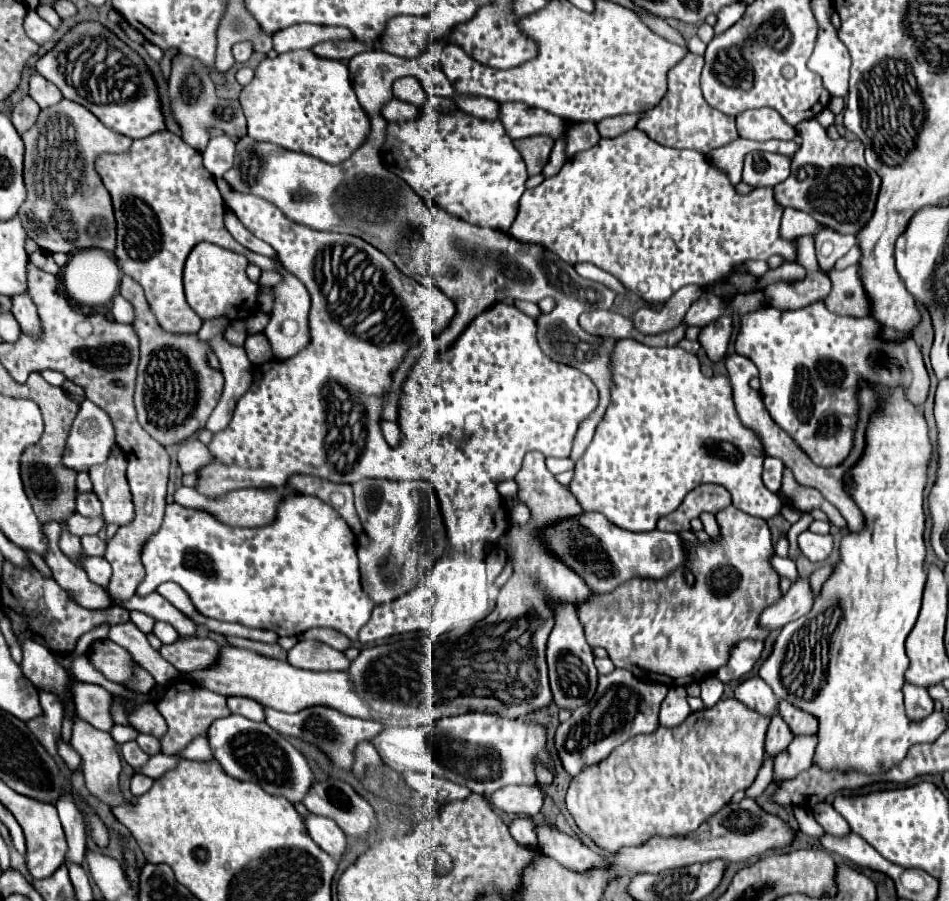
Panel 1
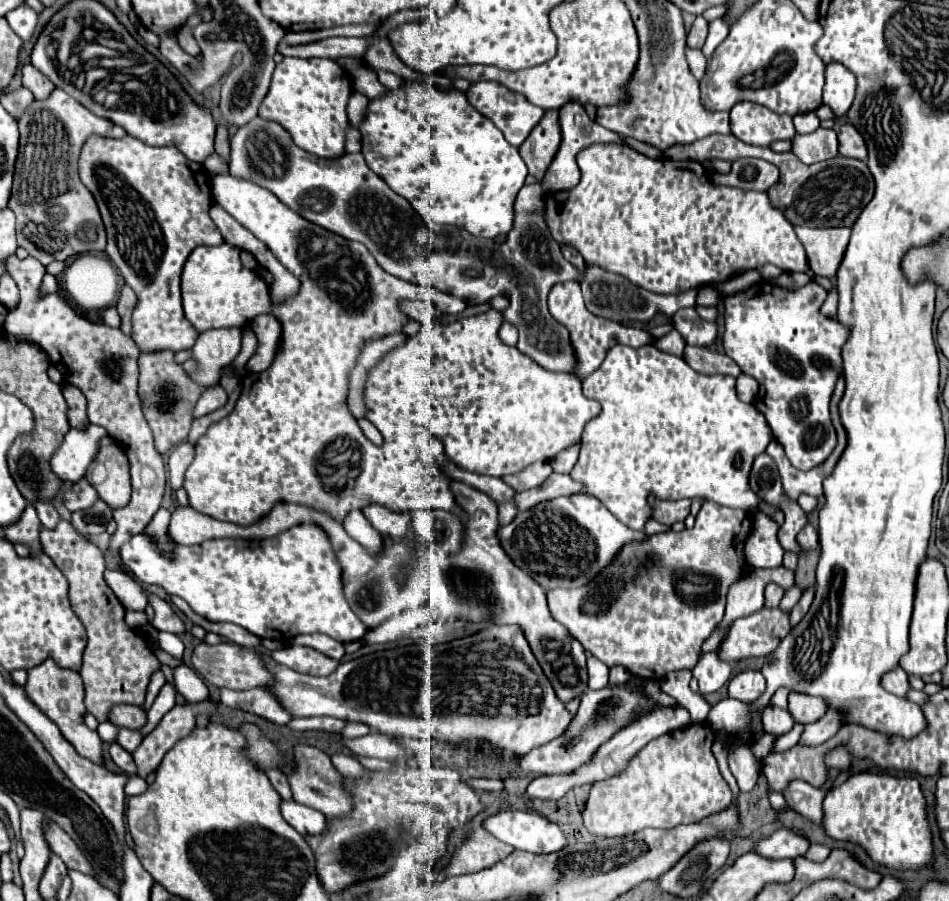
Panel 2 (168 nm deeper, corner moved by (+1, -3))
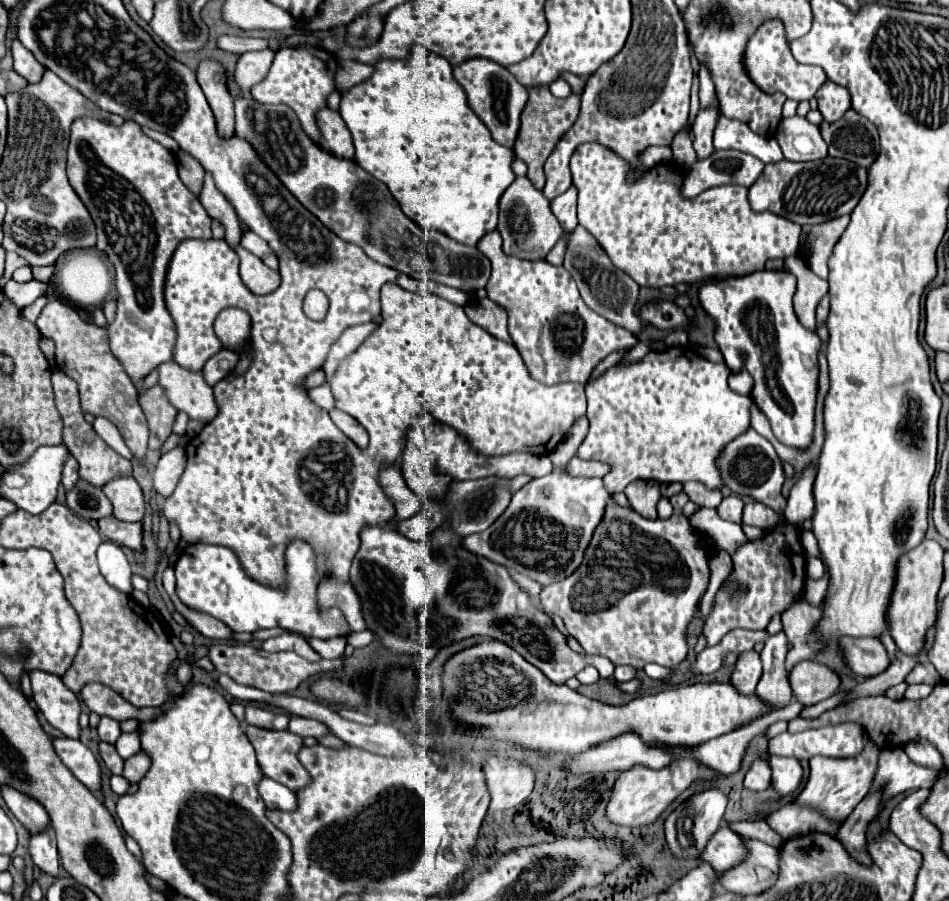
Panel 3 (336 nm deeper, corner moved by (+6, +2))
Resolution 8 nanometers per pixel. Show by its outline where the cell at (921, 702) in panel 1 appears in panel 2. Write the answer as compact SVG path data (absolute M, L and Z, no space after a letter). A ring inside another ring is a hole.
M896 666L896 668L890 670L888 674L884 674L880 682L882 682L882 688L884 688L886 692L892 692L892 694L896 694L896 696L906 696L906 692L908 692L908 688L910 688L908 678L906 678L906 672L904 672L900 666Z

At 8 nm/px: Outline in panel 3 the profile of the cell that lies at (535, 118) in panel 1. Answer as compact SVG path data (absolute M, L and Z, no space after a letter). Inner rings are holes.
M485 59L465 61L457 67L453 67L453 75L459 81L459 85L463 87L469 107L481 117L481 121L491 131L493 139L499 141L501 145L513 147L515 139L517 139L517 129L521 123L521 113L525 109L523 105L527 105L527 101L529 101L527 89L523 85L517 85L517 79L505 67L497 65L495 61L485 61Z

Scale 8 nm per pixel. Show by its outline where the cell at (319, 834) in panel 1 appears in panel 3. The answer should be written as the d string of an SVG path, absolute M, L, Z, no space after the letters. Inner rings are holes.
M265 777L259 781L257 789L259 789L259 795L263 797L263 801L269 809L277 809L277 811L297 809L297 795L291 789L287 789L285 785Z

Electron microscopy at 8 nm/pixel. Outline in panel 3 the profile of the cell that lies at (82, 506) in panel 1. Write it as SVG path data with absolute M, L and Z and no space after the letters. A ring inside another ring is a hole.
M69 457L67 463L65 463L65 467L63 467L63 479L61 479L61 483L63 483L65 491L69 491L69 489L73 489L73 485L77 485L77 481L79 481L77 461L73 457Z

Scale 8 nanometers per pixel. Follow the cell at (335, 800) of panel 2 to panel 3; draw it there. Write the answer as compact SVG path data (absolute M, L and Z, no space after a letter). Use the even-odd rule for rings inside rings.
M247 725L245 733L255 747L265 777L279 781L295 793L309 785L309 771L297 761L297 753L303 747L301 737L289 731L267 731L253 725Z

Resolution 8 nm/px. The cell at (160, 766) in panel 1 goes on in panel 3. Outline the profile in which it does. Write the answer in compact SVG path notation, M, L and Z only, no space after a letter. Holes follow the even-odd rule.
M53 739L55 753L63 761L63 765L97 797L101 797L101 767L95 755L75 739Z

